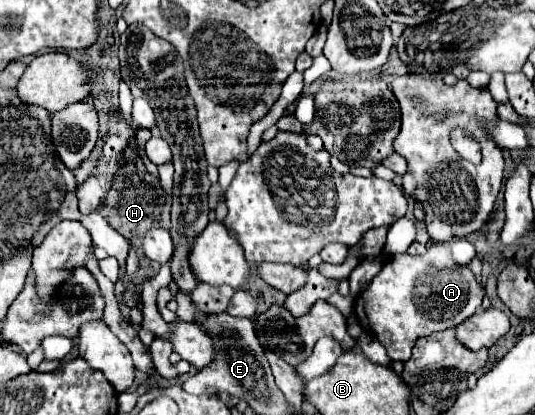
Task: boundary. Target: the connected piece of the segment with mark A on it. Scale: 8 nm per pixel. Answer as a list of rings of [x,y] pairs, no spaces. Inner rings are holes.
[[[431,247],[425,255],[417,257],[407,253],[393,255],[355,299],[353,315],[365,331],[379,339],[391,361],[407,361],[421,335],[443,331],[447,323],[451,327],[459,325],[477,311],[483,295],[485,291],[469,267],[457,265],[447,247]]]

